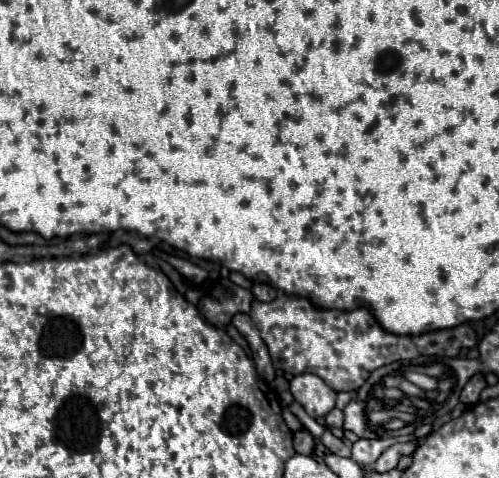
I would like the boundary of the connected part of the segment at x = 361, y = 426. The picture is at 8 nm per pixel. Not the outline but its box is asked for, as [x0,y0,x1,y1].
[343,397,379,439]

